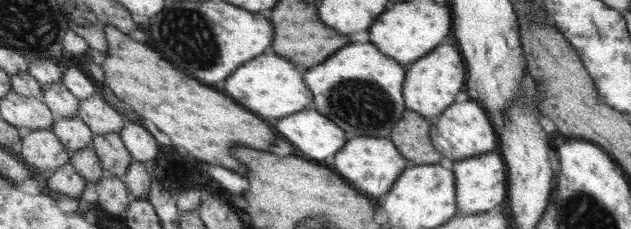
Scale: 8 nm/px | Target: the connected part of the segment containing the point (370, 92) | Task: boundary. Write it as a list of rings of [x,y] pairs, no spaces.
[[[370,41],[351,42],[323,63],[303,72],[304,81],[314,95],[312,106],[320,108],[324,116],[332,116],[340,128],[348,128],[348,139],[352,136],[390,138],[395,124],[407,110],[403,92],[406,66],[386,57]]]

